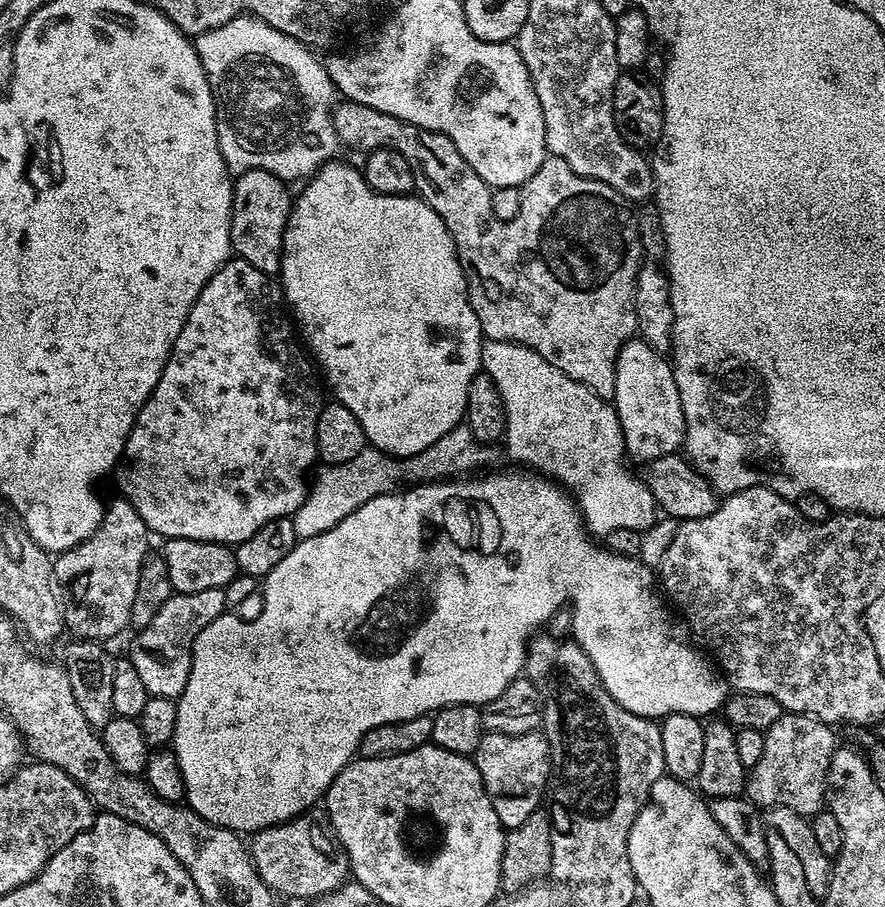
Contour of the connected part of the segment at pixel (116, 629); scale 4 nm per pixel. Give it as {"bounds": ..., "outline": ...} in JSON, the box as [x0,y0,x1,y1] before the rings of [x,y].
{"bounds":[52,498,150,642],"outline":[[[127,498],[119,499],[105,507],[100,529],[78,546],[71,548],[69,552],[59,553],[52,566],[54,583],[58,589],[60,606],[64,614],[65,629],[69,633],[72,631],[73,637],[82,640],[108,642],[111,636],[116,636],[124,627],[126,629],[129,627],[134,594],[138,590],[144,558],[150,552],[148,548],[150,529],[146,526],[146,522],[140,517],[138,510],[134,510],[134,506]]]}

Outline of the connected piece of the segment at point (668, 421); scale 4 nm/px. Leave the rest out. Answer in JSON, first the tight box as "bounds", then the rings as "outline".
{"bounds":[614,338,684,466],"outline":[[[633,338],[620,347],[616,359],[616,377],[614,378],[614,407],[620,425],[624,431],[624,450],[644,466],[649,460],[662,458],[664,455],[679,453],[684,443],[684,400],[678,394],[678,382],[672,373],[669,357],[663,352],[654,350],[646,341]]]}

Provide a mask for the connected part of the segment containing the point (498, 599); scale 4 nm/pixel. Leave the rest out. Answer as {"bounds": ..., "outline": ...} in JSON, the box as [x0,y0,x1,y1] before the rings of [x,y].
{"bounds":[171,470,730,834],"outline":[[[535,470],[516,471],[520,472],[492,472],[489,476],[477,475],[475,478],[449,478],[435,482],[420,482],[415,486],[409,487],[412,488],[409,492],[397,490],[389,492],[386,496],[370,498],[370,502],[366,502],[366,506],[358,506],[358,510],[354,510],[354,514],[346,514],[346,518],[342,518],[342,522],[338,522],[338,526],[334,526],[314,538],[306,538],[296,543],[294,550],[290,550],[290,554],[286,554],[286,558],[282,558],[282,562],[278,562],[278,566],[274,566],[274,570],[270,570],[270,574],[263,577],[262,596],[264,592],[264,605],[261,606],[260,613],[258,613],[253,620],[239,620],[236,614],[225,614],[214,618],[214,622],[210,622],[210,626],[206,626],[202,630],[202,634],[198,634],[198,638],[194,638],[194,642],[192,643],[190,678],[186,682],[182,694],[176,700],[178,722],[176,723],[174,738],[171,743],[171,747],[174,749],[176,757],[178,758],[178,766],[182,766],[184,795],[186,797],[187,807],[197,812],[202,818],[209,820],[212,824],[228,828],[230,831],[237,834],[245,834],[244,832],[248,832],[247,834],[255,834],[259,832],[261,828],[272,828],[276,824],[283,824],[285,820],[292,820],[296,816],[307,813],[309,809],[311,809],[308,808],[311,804],[319,805],[321,803],[324,793],[328,791],[336,775],[359,753],[362,738],[366,734],[370,734],[370,730],[374,730],[374,726],[386,726],[386,722],[402,722],[406,718],[426,716],[435,713],[439,709],[448,708],[451,704],[474,704],[483,706],[490,703],[494,698],[498,698],[498,694],[502,694],[502,690],[506,690],[506,686],[510,686],[510,682],[521,675],[522,669],[526,664],[526,645],[530,637],[537,629],[544,626],[559,608],[565,607],[567,604],[570,605],[573,614],[571,635],[574,637],[576,643],[580,645],[581,650],[590,658],[594,670],[600,675],[600,681],[604,683],[608,693],[626,710],[630,710],[639,716],[649,718],[663,718],[669,716],[671,712],[681,712],[682,714],[708,718],[721,711],[724,701],[727,700],[730,695],[730,685],[727,680],[717,675],[713,665],[709,663],[707,659],[704,661],[686,641],[679,640],[679,638],[672,633],[672,620],[668,617],[667,610],[664,609],[665,601],[662,599],[658,588],[658,593],[656,593],[656,588],[652,585],[652,576],[654,580],[653,569],[643,564],[637,557],[614,554],[611,549],[605,548],[603,543],[597,542],[594,539],[593,533],[588,531],[584,517],[576,501],[572,499],[571,495],[569,495],[561,485],[553,482],[549,477]]]}

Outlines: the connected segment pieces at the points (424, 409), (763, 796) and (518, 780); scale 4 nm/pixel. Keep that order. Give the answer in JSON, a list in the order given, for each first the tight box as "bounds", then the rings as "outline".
[{"bounds":[278,162,482,458],"outline":[[[329,162],[318,169],[301,187],[305,188],[301,190],[300,196],[298,192],[295,197],[292,213],[286,222],[284,231],[284,249],[278,280],[282,285],[287,307],[306,344],[306,339],[308,339],[307,347],[310,352],[310,347],[312,347],[311,355],[314,357],[319,371],[322,376],[322,371],[324,371],[324,376],[328,379],[333,394],[336,395],[333,397],[342,406],[346,406],[346,410],[350,410],[350,414],[354,414],[354,418],[358,418],[364,431],[365,441],[378,451],[387,452],[389,456],[401,458],[413,456],[426,450],[426,446],[434,446],[434,442],[438,442],[438,438],[442,438],[442,434],[446,434],[465,419],[464,407],[468,387],[482,368],[480,323],[474,310],[468,304],[468,279],[464,277],[460,260],[456,257],[456,247],[452,236],[446,230],[442,218],[438,218],[436,211],[416,194],[406,196],[378,194],[364,181],[363,171],[359,167],[351,168],[348,164],[336,163]]]},{"bounds":[746,711,838,818],"outline":[[[785,711],[764,733],[762,758],[746,776],[746,796],[761,809],[789,808],[811,818],[826,804],[826,785],[832,753],[838,741],[831,727],[816,716]]]},{"bounds":[474,730,554,829],"outline":[[[537,730],[513,736],[501,732],[485,731],[484,737],[480,739],[476,747],[474,759],[478,774],[482,774],[486,794],[494,806],[494,814],[498,814],[500,823],[504,825],[505,829],[522,826],[522,822],[526,822],[526,818],[530,818],[530,814],[538,811],[545,799],[548,781],[554,771],[550,746],[543,731]]]}]

